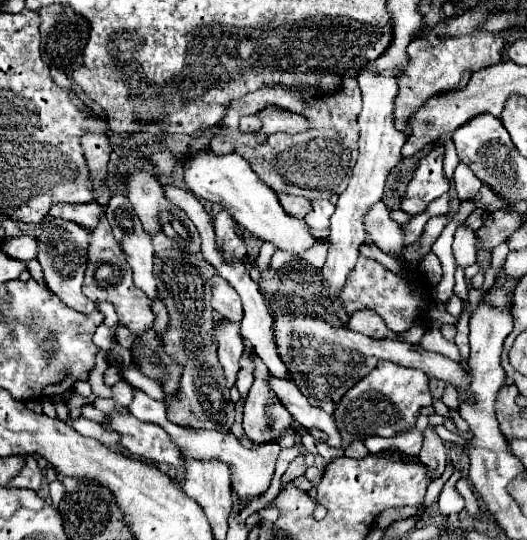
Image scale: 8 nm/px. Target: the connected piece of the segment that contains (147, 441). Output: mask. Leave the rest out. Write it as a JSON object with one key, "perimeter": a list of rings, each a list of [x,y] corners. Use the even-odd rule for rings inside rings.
{"perimeter":[[[112,412],[110,424],[104,428],[116,430],[122,436],[120,444],[126,446],[134,456],[150,458],[158,464],[172,464],[176,467],[177,481],[180,483],[184,480],[184,462],[180,460],[178,448],[174,448],[174,442],[170,442],[170,436],[160,426],[140,422],[132,414]]]}

